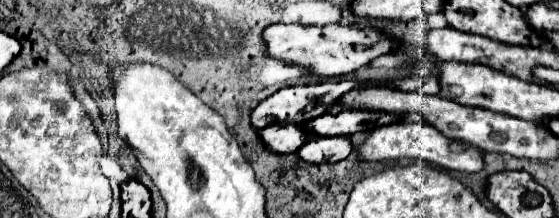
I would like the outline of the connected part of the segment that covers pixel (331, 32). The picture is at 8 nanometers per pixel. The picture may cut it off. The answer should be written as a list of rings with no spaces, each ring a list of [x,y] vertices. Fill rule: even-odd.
[[[272,24],[264,30],[264,42],[272,58],[312,68],[314,76],[340,76],[356,72],[374,58],[390,54],[398,42],[376,28],[356,28],[342,24],[304,26],[304,24]]]

